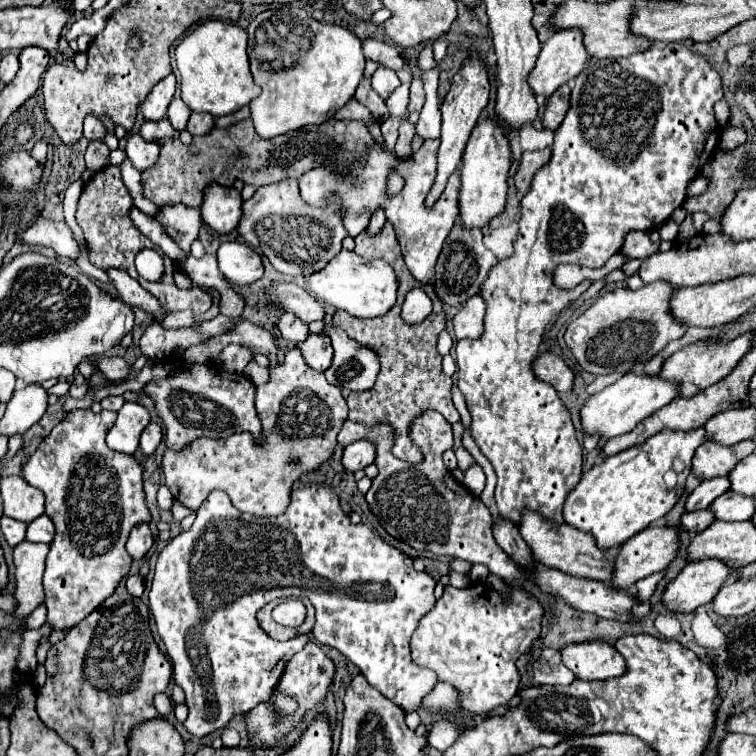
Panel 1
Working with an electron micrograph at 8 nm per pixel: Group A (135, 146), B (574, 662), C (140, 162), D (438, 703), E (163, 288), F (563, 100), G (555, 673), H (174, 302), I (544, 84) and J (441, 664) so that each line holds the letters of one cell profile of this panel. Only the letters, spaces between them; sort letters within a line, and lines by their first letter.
A C
B
D
E H
F
G
I
J

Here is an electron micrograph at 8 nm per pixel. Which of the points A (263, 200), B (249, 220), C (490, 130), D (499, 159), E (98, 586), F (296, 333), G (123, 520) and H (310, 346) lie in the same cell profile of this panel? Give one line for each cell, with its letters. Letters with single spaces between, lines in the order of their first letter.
A B
C D
E G
F
H

